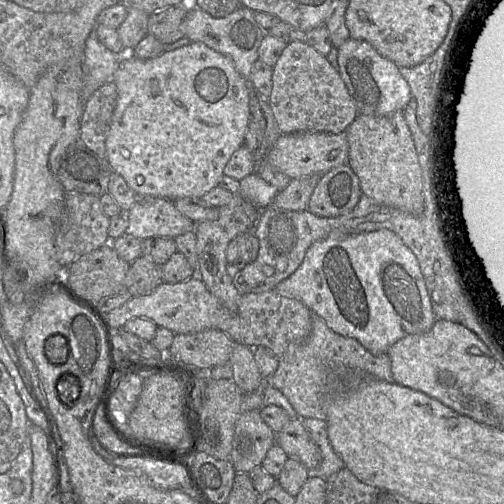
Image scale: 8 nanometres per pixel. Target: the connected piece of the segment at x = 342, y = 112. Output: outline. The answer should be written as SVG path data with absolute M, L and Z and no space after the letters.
M299 41L288 43L273 67L268 103L281 134L343 133L358 115L339 72L325 56L306 42Z

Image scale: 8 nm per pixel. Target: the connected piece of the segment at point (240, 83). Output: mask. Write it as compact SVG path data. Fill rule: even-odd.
M191 42L186 46L173 51L163 51L161 55L145 60L135 57L131 51L121 57L120 65L115 71L112 81L116 84L118 97L105 139L106 159L114 173L125 179L138 198L165 198L171 201L184 197L201 198L218 186L224 175L225 165L232 154L244 144L245 134L251 119L250 84L238 73L229 57L211 49L203 42Z

